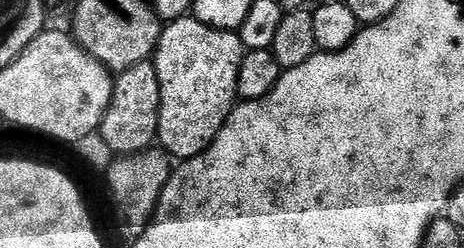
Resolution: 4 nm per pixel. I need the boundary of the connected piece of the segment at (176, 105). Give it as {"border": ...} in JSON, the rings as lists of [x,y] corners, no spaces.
{"border":[[[194,17],[171,20],[160,32],[160,43],[154,52],[154,62],[160,86],[160,120],[158,143],[173,160],[192,159],[216,140],[226,125],[232,108],[238,102],[239,70],[246,54],[244,42],[234,31],[214,29]]]}

